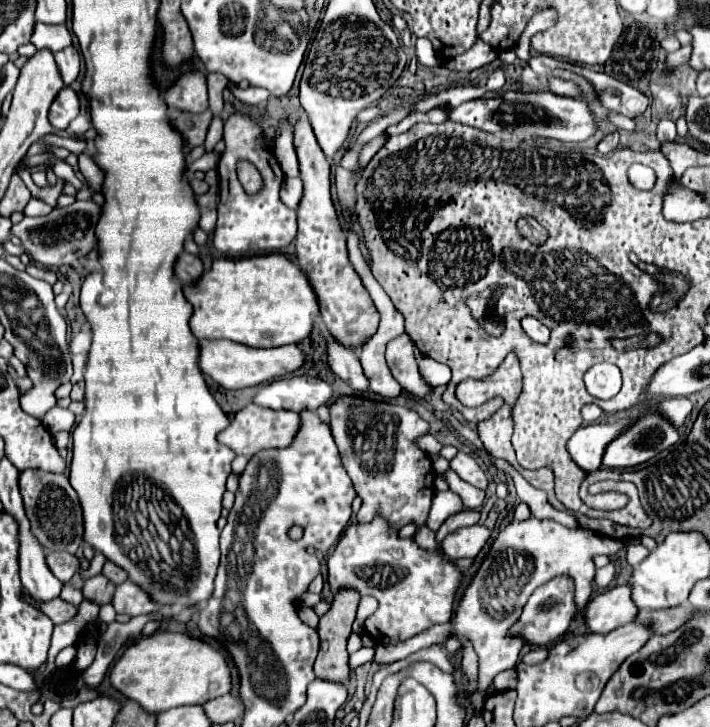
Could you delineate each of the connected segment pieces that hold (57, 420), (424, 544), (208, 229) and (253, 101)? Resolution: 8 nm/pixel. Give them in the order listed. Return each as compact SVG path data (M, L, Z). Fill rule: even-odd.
M54 406L54 408L50 408L46 412L46 416L42 418L42 424L44 424L44 428L50 434L56 434L60 430L72 430L72 426L74 426L74 414L68 408Z
M419 526L414 536L415 542L418 546L424 548L425 550L438 552L436 533L432 532L427 526Z
M216 210L202 211L198 226L203 229L208 235L214 231L217 221Z
M230 83L228 88L231 90L233 95L240 100L240 102L248 105L257 106L264 104L270 96L270 93L264 88L256 88L256 86L250 86L250 88L242 89L236 84Z

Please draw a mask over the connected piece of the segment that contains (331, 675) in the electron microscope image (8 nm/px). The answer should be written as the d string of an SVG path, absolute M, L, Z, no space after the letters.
M338 592L334 596L334 602L330 606L330 610L320 618L318 624L318 634L320 634L320 652L318 658L314 662L314 674L320 680L328 680L328 682L340 682L346 684L350 680L350 666L348 666L348 636L352 632L352 622L356 616L356 606L360 602L358 592Z

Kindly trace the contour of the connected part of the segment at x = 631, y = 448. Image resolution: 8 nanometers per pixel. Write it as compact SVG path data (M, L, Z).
M650 416L650 420L642 420L638 428L630 428L626 436L614 440L614 444L606 448L602 464L606 468L618 468L618 470L634 468L648 462L650 458L654 458L656 454L660 454L662 450L666 450L676 442L678 442L678 430L670 428L670 424L662 424L658 416Z

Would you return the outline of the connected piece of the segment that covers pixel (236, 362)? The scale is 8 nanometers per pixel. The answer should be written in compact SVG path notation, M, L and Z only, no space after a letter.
M204 340L200 342L200 370L228 390L258 386L296 372L306 362L306 354L296 344L280 348L252 348L232 340Z

